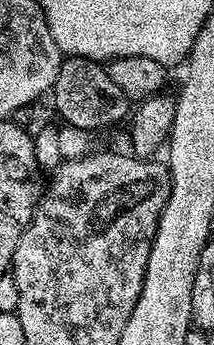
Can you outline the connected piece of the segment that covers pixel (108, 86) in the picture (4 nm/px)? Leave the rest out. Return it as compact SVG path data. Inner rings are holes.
M70 56L62 59L59 74L51 89L53 104L57 112L73 128L82 128L85 132L93 132L96 128L107 128L117 123L131 112L131 101L128 96L111 82L105 64L96 60L88 60L82 56Z

